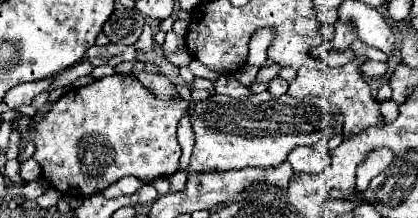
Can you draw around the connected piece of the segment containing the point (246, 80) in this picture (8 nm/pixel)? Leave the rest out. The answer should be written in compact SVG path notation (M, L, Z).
M246 64L241 69L241 72L238 71L234 76L243 85L250 86L252 83L254 83L254 81L256 81L256 76L257 76L259 69L260 69L259 67Z

